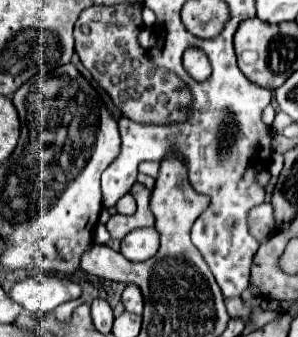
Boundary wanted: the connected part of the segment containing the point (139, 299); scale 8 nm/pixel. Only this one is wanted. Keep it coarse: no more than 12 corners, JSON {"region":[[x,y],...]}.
{"region":[[127,285],[123,305],[127,311],[143,313],[143,295],[137,285]]}

